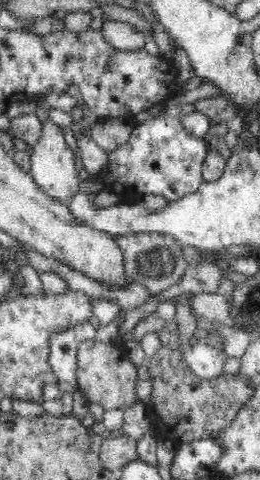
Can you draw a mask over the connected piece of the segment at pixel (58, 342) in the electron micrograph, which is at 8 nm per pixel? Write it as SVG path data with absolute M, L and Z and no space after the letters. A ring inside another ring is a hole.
M77 321L60 331L48 336L49 358L47 363L53 371L59 384L69 385L67 393L73 393L77 388L78 345L87 339L93 339L95 327L90 321Z

